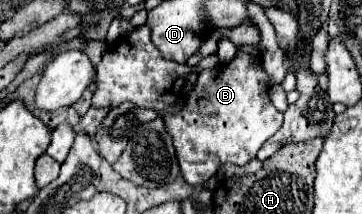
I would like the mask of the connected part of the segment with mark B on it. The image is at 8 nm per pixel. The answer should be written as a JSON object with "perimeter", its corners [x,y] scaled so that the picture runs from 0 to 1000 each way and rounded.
{"perimeter":[[[652,252],[635,299],[552,336],[541,411],[514,458],[508,505],[492,533],[453,542],[459,607],[481,654],[503,822],[519,860],[552,869],[575,850],[575,832],[624,757],[674,776],[773,598],[779,523],[751,495],[740,449],[718,449],[724,421],[740,421],[740,346],[707,299],[707,271]]]}

